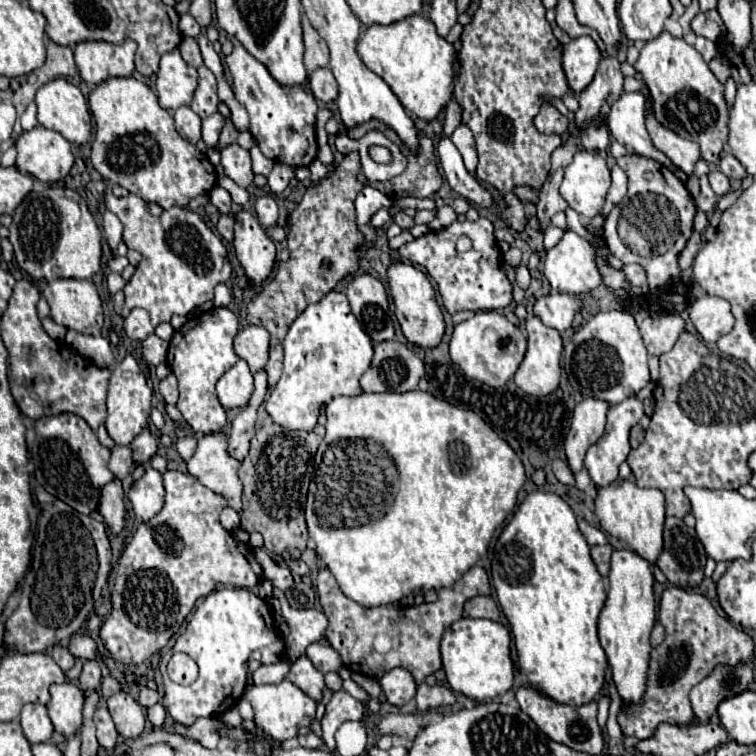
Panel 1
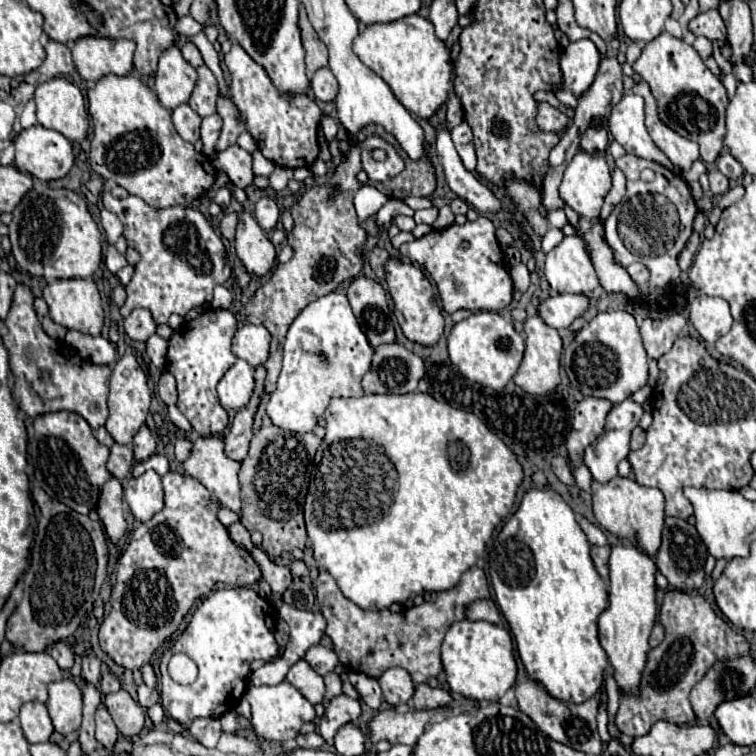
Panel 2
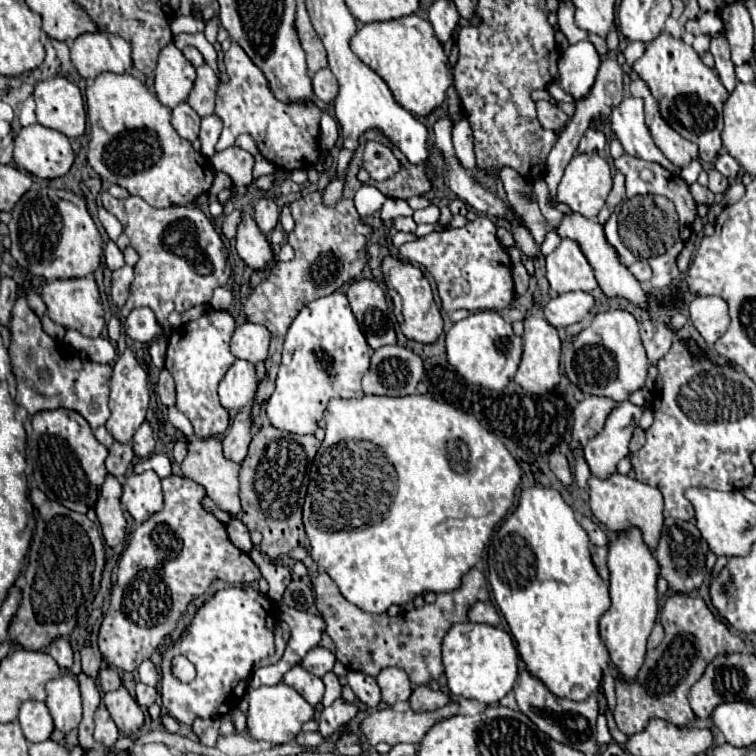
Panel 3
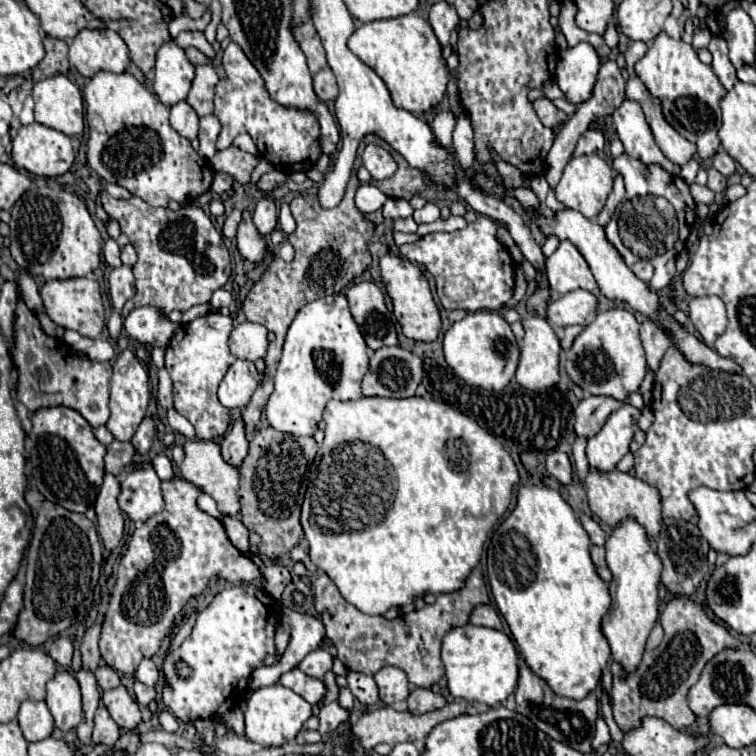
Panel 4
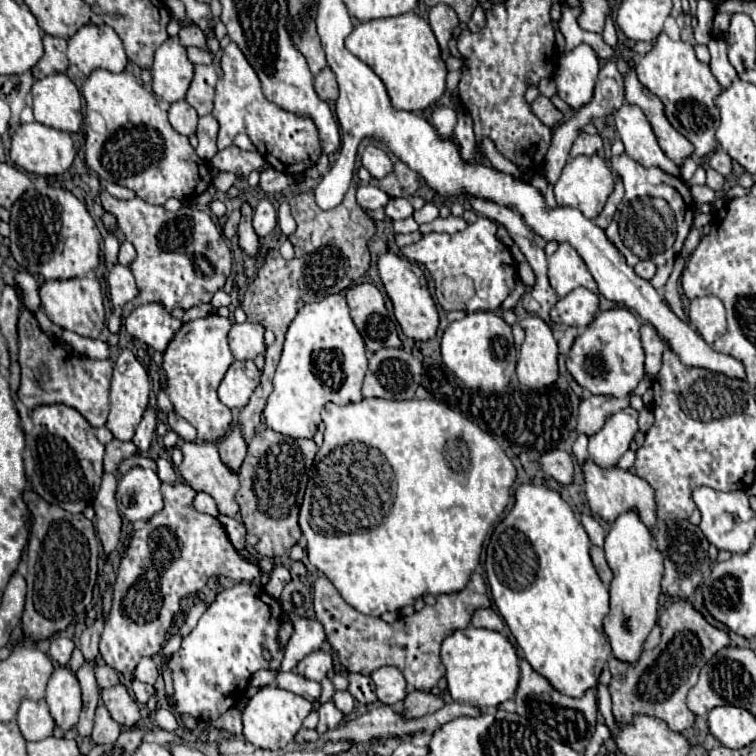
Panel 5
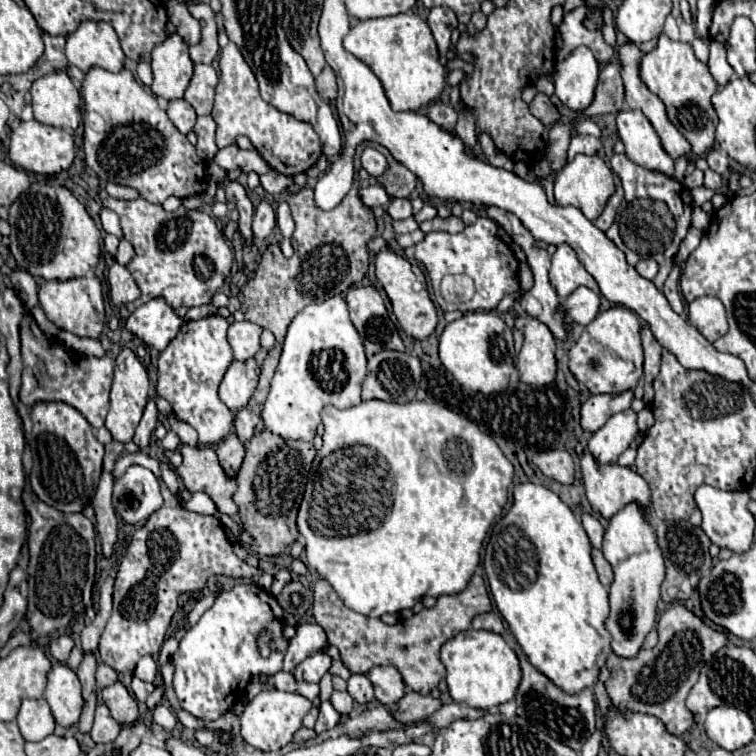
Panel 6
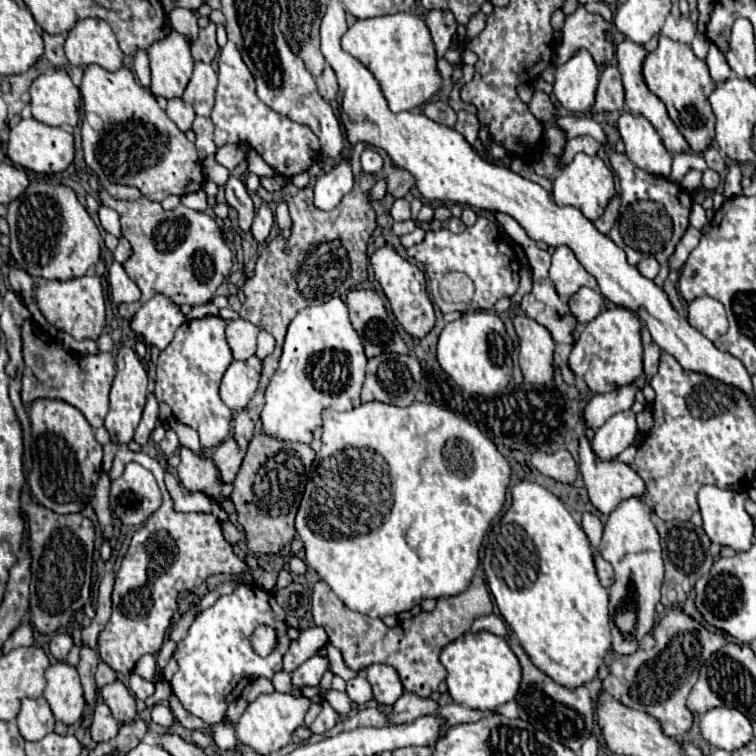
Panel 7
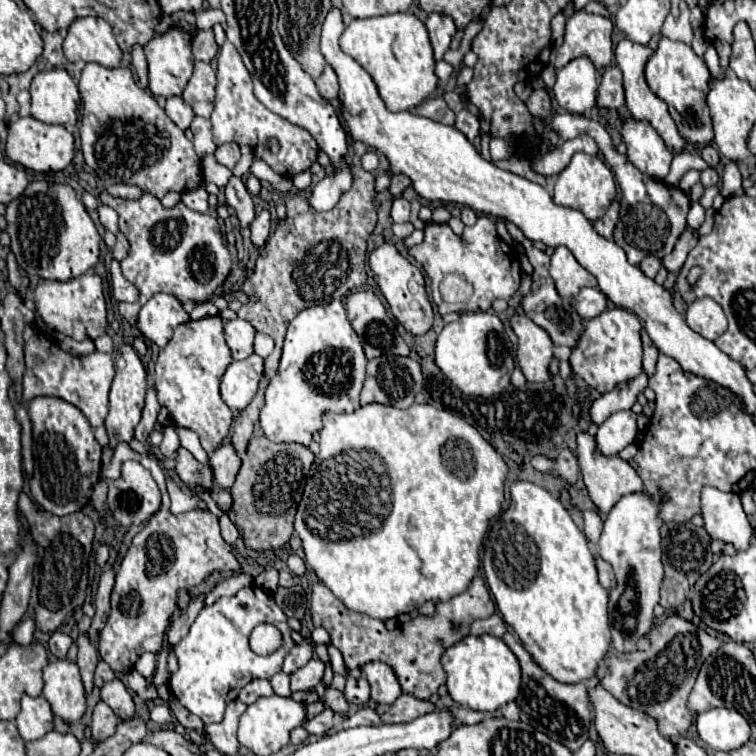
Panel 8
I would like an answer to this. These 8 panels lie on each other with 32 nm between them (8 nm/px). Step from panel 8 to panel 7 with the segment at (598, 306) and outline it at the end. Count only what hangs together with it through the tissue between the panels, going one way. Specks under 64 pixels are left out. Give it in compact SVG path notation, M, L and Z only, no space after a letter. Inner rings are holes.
M580 288L570 298L570 314L574 314L574 318L578 318L580 324L588 324L590 320L594 320L600 310L602 310L602 298L592 288Z

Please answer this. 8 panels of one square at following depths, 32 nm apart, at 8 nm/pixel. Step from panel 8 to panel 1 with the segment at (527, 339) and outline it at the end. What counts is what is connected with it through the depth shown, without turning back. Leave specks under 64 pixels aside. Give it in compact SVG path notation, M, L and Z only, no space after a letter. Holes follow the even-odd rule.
M530 316L526 318L526 330L528 330L528 350L514 374L514 382L518 388L522 388L526 394L532 396L548 396L552 394L560 384L560 354L562 354L562 338L558 330L548 328L542 324L540 318Z

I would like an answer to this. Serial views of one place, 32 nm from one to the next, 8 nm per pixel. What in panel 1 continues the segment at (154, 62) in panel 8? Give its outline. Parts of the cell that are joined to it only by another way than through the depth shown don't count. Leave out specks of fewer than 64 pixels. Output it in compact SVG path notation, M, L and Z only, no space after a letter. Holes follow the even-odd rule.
M178 50L162 56L160 70L156 74L156 94L164 110L176 110L178 106L188 106L198 88L196 68L188 66Z

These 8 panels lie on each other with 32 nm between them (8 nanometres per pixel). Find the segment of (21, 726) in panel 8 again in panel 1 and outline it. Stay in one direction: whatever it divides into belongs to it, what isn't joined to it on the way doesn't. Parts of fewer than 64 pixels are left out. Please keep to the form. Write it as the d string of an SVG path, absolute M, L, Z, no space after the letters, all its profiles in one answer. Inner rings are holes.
M26 704L22 708L20 720L22 720L22 730L30 744L40 744L50 740L54 728L44 704Z

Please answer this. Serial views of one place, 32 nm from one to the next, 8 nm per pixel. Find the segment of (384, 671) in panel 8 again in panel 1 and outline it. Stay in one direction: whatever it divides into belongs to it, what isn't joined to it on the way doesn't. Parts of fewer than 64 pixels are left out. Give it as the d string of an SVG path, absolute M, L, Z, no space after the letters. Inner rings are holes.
M394 668L388 674L384 674L380 678L380 686L386 694L386 700L398 708L410 702L418 690L414 676L404 668Z

